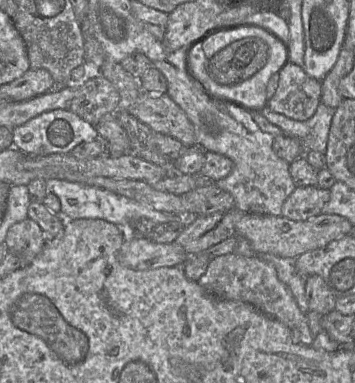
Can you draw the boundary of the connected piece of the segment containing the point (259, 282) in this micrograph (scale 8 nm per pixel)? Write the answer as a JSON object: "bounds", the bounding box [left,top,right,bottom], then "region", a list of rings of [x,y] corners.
{"bounds":[198,253,313,346],"region":[[[230,253],[209,261],[207,270],[198,280],[204,292],[222,301],[238,301],[252,305],[263,314],[272,317],[288,327],[294,343],[312,346],[313,336],[307,315],[298,307],[291,291],[277,276],[276,269],[258,255],[252,257]]]}

